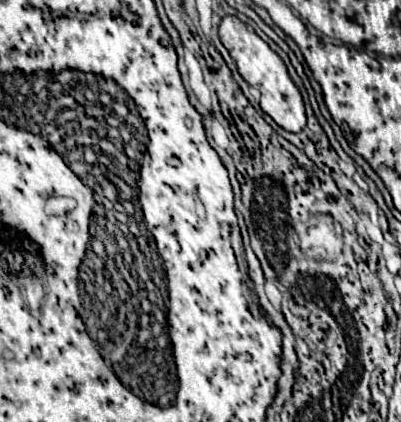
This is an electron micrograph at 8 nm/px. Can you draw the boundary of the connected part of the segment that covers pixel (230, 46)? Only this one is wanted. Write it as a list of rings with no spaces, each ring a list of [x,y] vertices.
[[[225,16],[219,24],[219,38],[223,42],[223,46],[229,50],[231,58],[235,60],[239,74],[247,80],[247,84],[257,86],[261,90],[261,100],[259,106],[265,114],[269,114],[281,128],[289,130],[289,132],[301,132],[307,124],[307,116],[305,116],[305,104],[301,98],[299,88],[293,84],[285,62],[277,56],[277,52],[273,52],[269,48],[269,44],[265,40],[261,40],[255,32],[251,32],[237,16]]]

